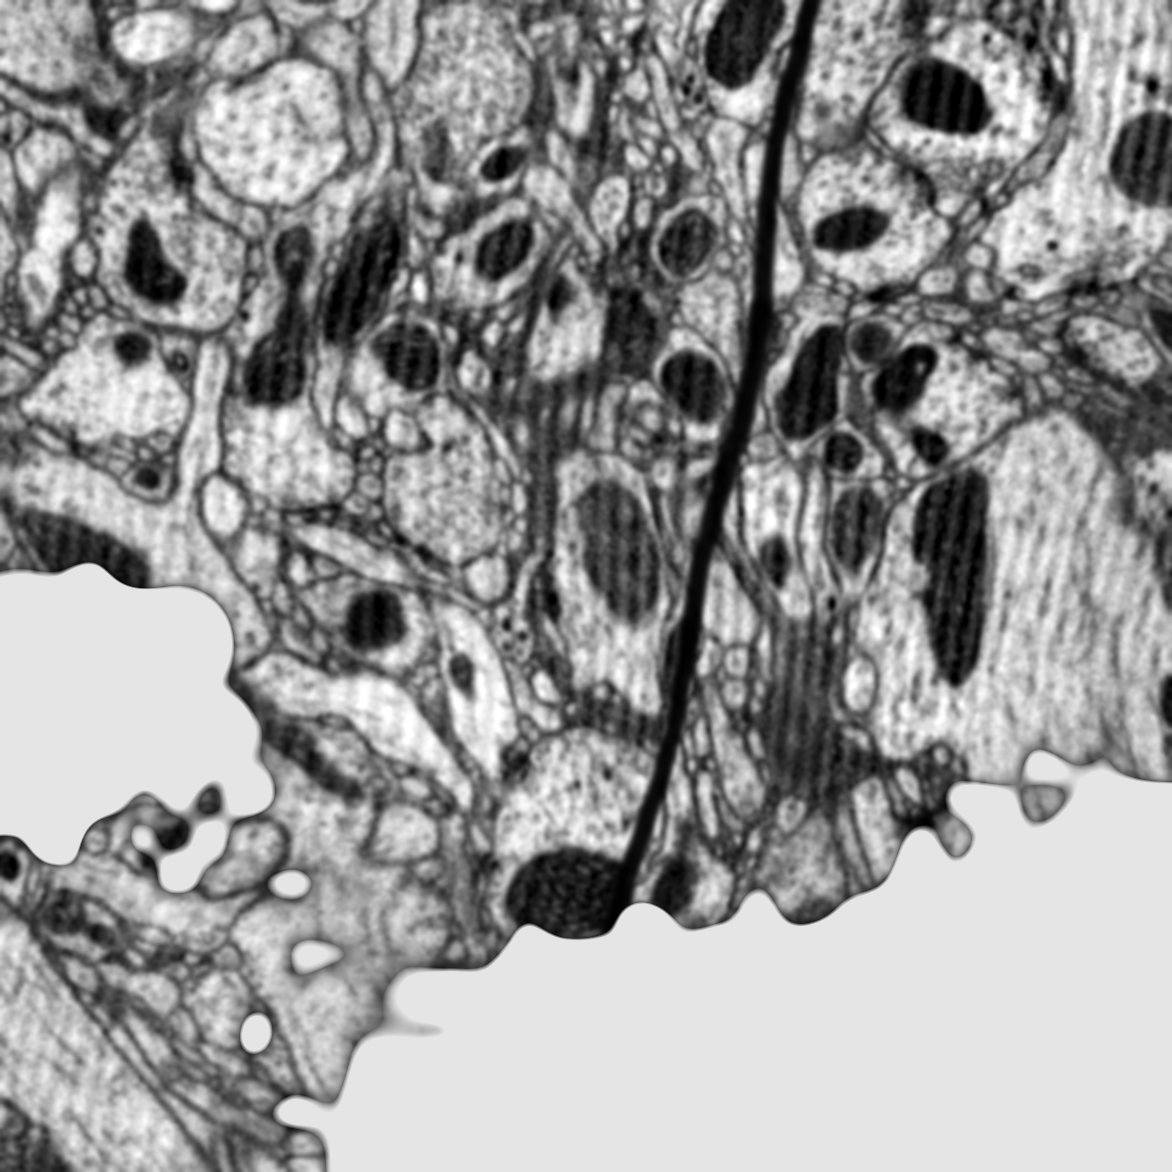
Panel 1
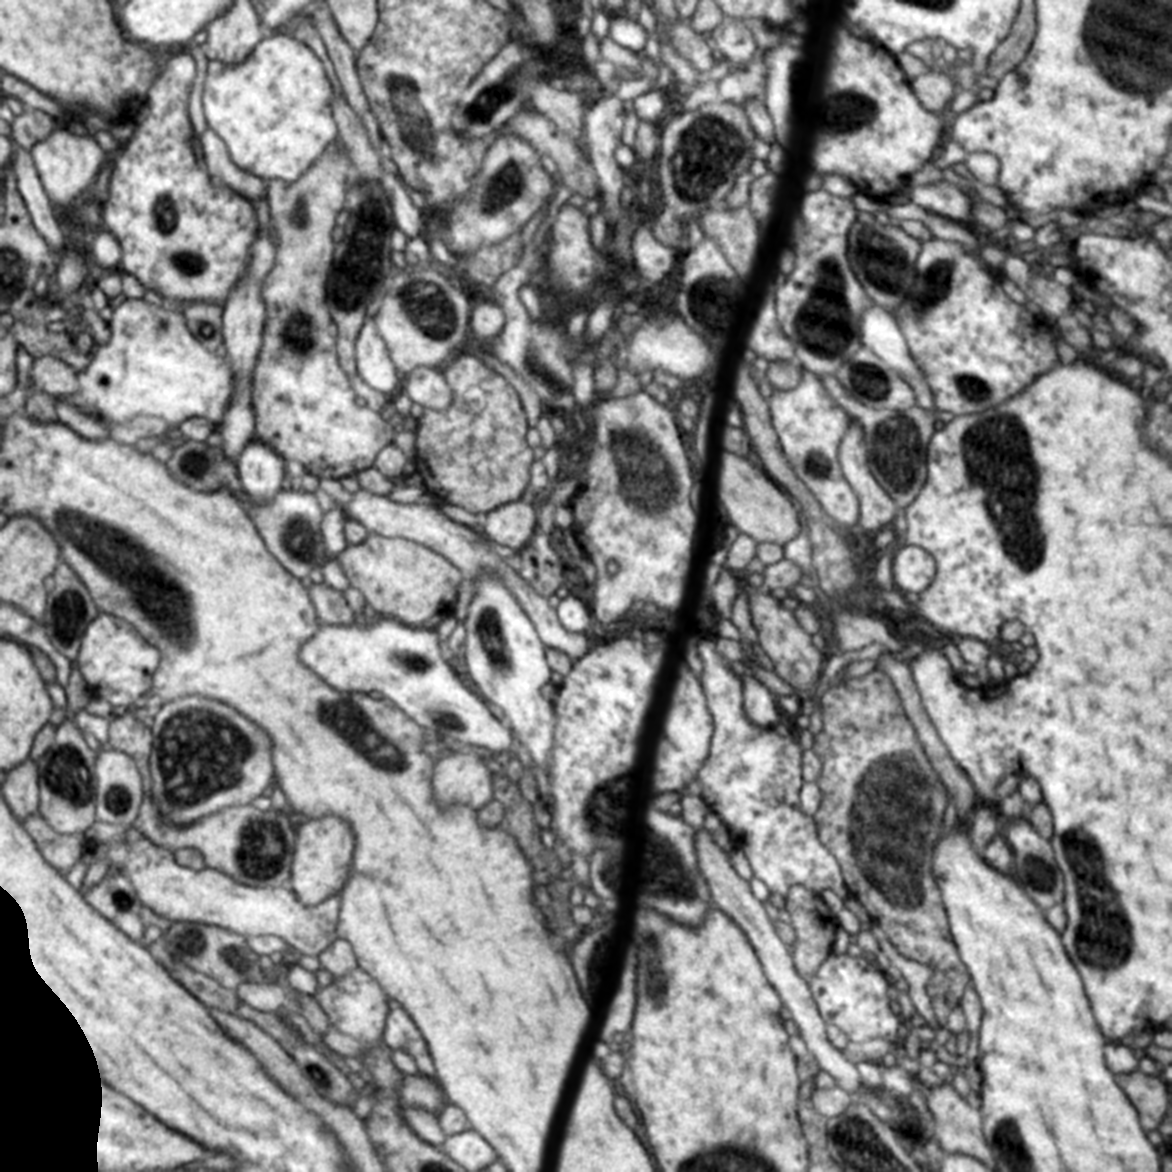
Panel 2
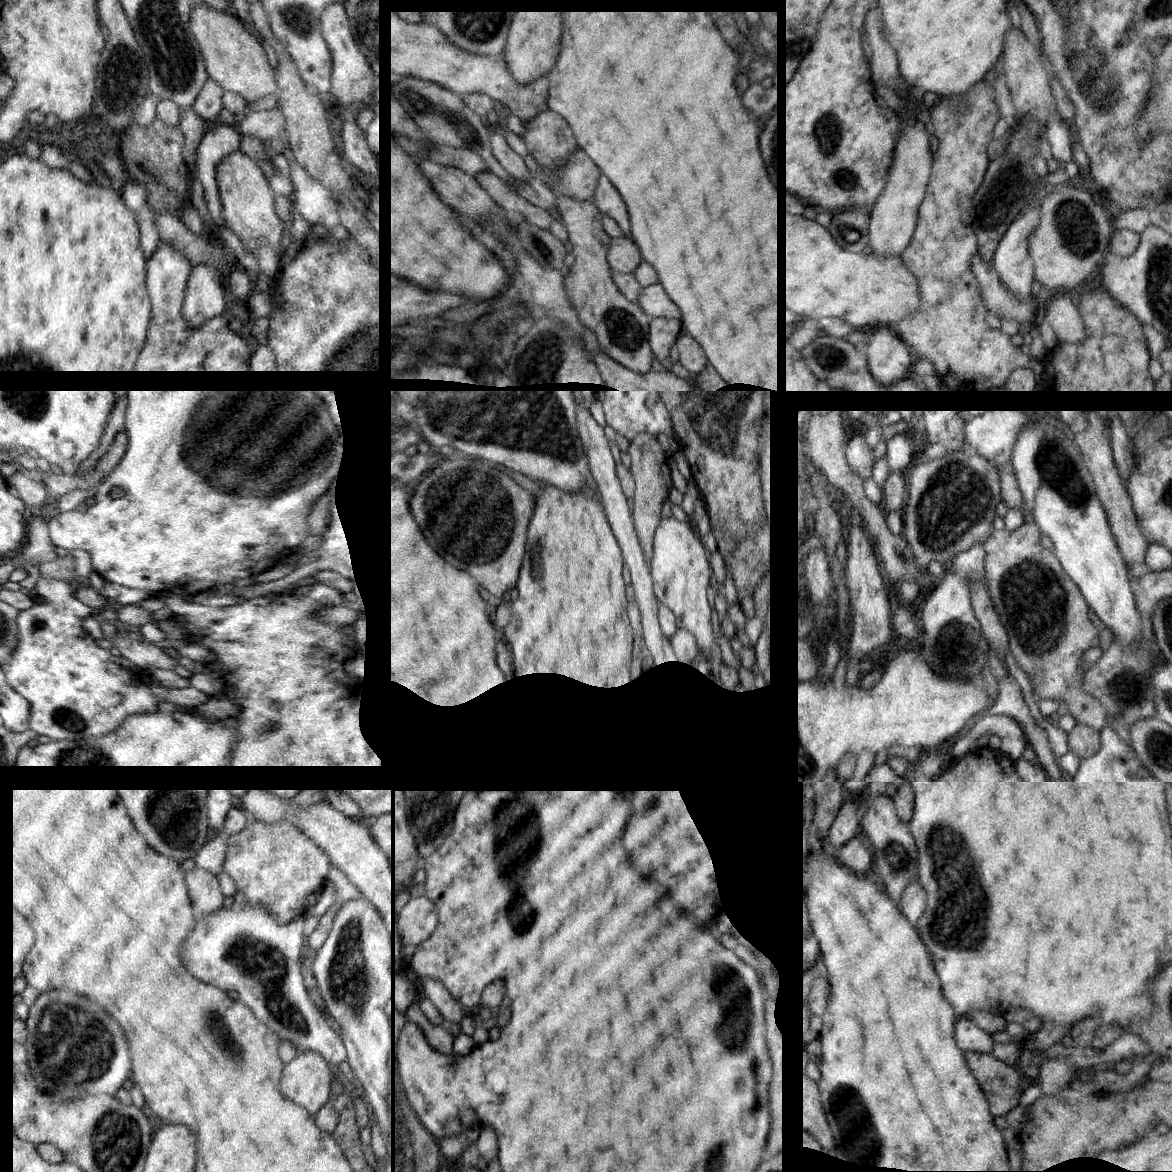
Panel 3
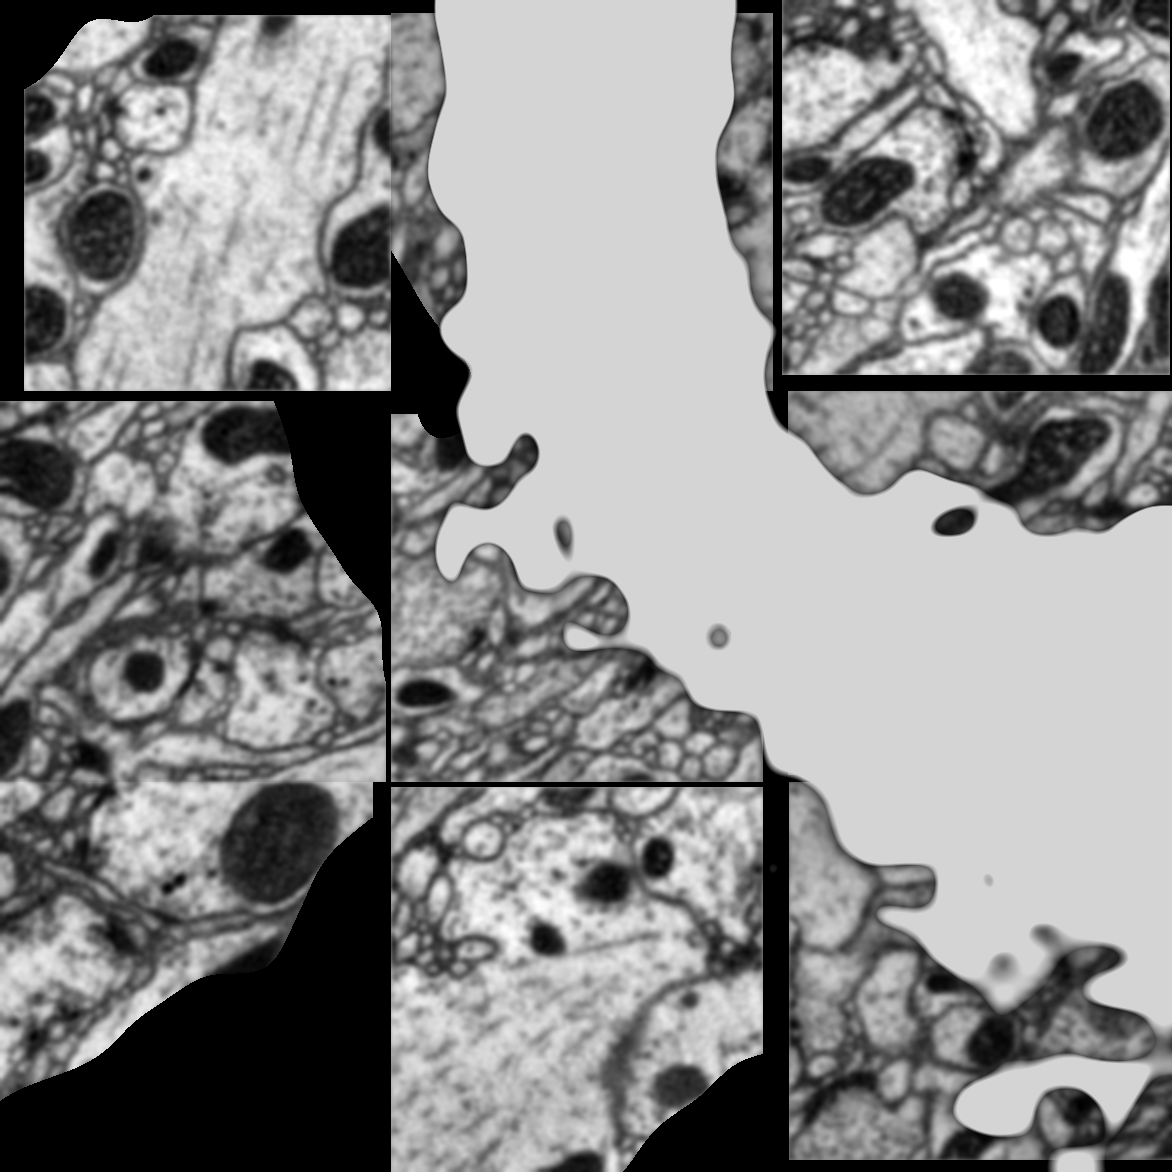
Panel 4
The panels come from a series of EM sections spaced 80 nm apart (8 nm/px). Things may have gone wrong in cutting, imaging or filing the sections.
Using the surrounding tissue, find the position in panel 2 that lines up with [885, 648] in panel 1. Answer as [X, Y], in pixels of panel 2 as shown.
[941, 544]

